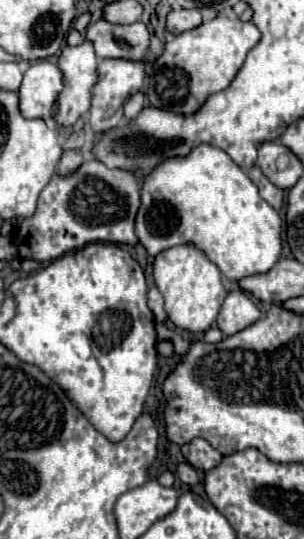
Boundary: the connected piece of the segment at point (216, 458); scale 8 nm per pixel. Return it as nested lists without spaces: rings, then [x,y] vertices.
[[[194,438],[188,444],[182,446],[182,454],[188,464],[192,464],[200,472],[208,472],[210,468],[218,466],[222,460],[222,454],[214,450],[204,438]]]

